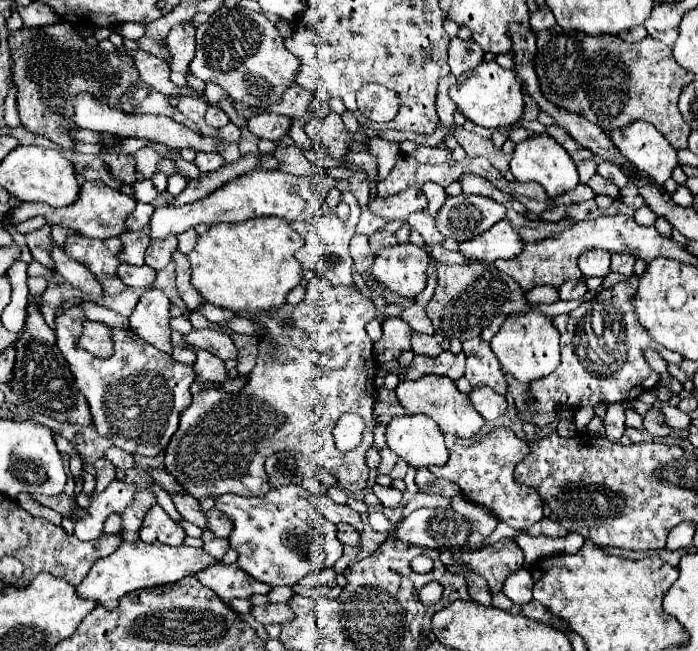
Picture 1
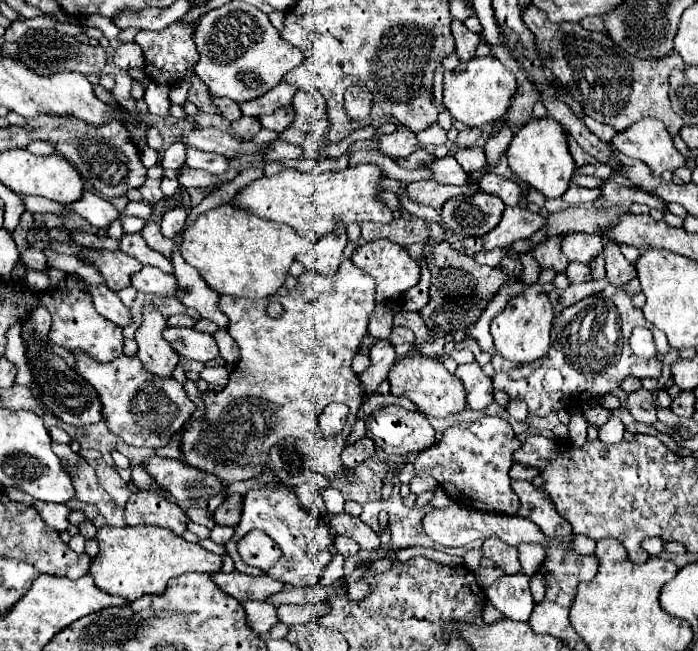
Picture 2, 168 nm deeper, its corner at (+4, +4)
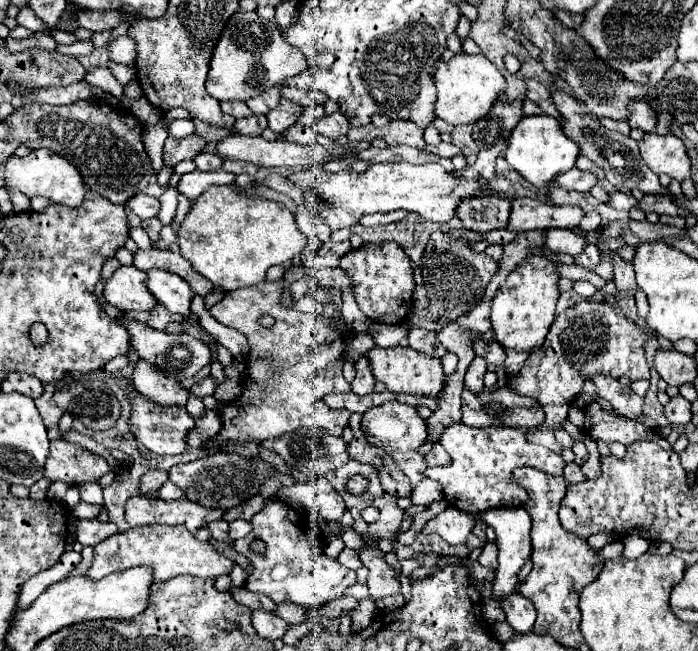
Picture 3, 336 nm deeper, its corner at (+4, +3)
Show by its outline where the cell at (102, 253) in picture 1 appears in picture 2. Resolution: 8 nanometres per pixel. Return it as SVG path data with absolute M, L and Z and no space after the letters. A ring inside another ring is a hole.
M86 251L82 259L88 259L106 279L106 287L120 291L130 285L130 277L142 269L138 259L124 255L122 251Z

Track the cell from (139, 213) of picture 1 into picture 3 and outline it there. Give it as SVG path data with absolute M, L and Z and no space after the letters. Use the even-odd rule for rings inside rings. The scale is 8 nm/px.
M136 226L136 228L130 228L130 238L138 244L138 248L150 248L152 242L148 240L148 234L144 232L142 226Z

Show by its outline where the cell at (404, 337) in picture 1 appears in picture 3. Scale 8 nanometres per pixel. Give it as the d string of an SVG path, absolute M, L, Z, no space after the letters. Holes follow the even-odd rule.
M362 356L358 362L356 362L356 378L352 382L352 392L354 394L370 394L372 388L374 388L374 374L372 374L372 368L370 368L370 362L368 362L368 356Z

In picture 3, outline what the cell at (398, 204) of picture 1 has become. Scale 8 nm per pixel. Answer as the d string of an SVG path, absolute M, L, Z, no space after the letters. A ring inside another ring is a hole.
M522 102L494 104L492 112L474 124L474 140L480 148L474 164L464 170L453 172L457 177L466 179L484 178L490 180L496 174L496 158L506 150L508 136L522 120Z

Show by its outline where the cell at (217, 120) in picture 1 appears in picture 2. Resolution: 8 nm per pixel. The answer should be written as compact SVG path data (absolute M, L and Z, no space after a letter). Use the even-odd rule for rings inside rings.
M212 97L212 101L218 105L218 109L220 109L220 113L222 113L222 117L224 119L228 119L228 121L236 121L236 119L240 119L242 117L242 113L240 113L240 107L238 107L238 103L236 101L230 101L230 99L218 99L218 97Z

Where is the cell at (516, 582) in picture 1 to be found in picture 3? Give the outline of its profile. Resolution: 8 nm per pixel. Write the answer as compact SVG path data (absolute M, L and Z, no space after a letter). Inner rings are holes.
M512 592L510 596L504 596L504 600L500 600L500 606L506 614L506 622L514 628L514 632L526 634L532 630L536 612L532 602L520 596L520 592Z

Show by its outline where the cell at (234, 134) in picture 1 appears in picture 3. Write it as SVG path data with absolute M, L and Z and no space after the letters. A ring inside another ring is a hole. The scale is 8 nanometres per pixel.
M250 116L246 120L236 120L234 130L238 134L246 134L246 136L260 136L266 126L268 126L266 116Z

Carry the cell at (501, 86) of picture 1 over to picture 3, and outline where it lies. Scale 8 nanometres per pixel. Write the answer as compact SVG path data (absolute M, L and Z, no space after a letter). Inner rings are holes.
M458 54L450 62L438 62L434 82L438 88L438 98L436 98L436 116L446 120L452 126L458 124L474 124L480 118L488 116L492 110L494 102L498 96L506 90L508 82L500 74L496 66L486 56L468 56L468 54Z

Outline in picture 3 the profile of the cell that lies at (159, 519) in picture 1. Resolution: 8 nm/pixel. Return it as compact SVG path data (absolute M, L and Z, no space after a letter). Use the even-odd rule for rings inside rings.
M134 496L126 502L126 522L132 528L142 524L168 524L168 526L184 526L194 534L208 522L220 520L222 514L224 510L204 508L184 498L164 502L160 498Z

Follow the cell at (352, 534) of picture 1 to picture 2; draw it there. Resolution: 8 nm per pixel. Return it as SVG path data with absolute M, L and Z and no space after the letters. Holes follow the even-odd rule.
M338 535L338 537L336 537L336 551L338 551L340 555L344 555L344 557L352 557L352 555L358 555L360 547L358 547L356 541Z

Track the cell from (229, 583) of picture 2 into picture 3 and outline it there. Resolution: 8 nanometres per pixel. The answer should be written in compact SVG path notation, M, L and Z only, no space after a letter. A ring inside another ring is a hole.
M236 586L230 588L230 594L232 594L232 598L234 598L238 604L248 606L248 608L252 608L252 610L256 610L256 608L262 608L262 610L268 610L268 612L274 612L274 610L276 610L276 604L274 604L268 596L264 596L264 594L250 592L250 590L246 590L246 588L236 588Z

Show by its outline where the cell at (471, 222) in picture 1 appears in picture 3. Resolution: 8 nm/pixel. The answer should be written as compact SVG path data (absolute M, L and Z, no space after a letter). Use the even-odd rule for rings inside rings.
M470 196L460 200L456 208L456 216L462 220L462 226L468 230L474 230L478 234L486 234L496 228L506 228L508 216L510 216L510 200L504 200L500 196Z

